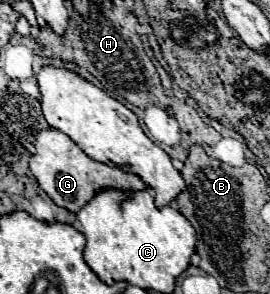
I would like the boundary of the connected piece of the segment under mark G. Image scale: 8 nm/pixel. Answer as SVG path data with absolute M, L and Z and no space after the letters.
M49 128L37 132L35 140L35 154L31 156L29 168L33 176L37 178L41 190L59 206L73 214L77 214L101 188L121 188L123 192L139 192L147 186L141 182L139 176L123 172L117 166L107 166L97 160L91 160L67 134Z

